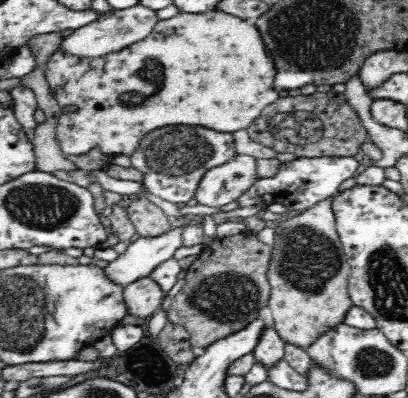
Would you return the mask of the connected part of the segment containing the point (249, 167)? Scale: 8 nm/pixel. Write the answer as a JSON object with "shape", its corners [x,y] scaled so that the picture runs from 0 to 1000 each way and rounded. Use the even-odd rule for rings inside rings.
{"shape":[[[578,389],[564,410],[510,430],[480,477],[483,510],[539,520],[576,505],[632,450],[625,405],[627,399],[605,389]]]}

